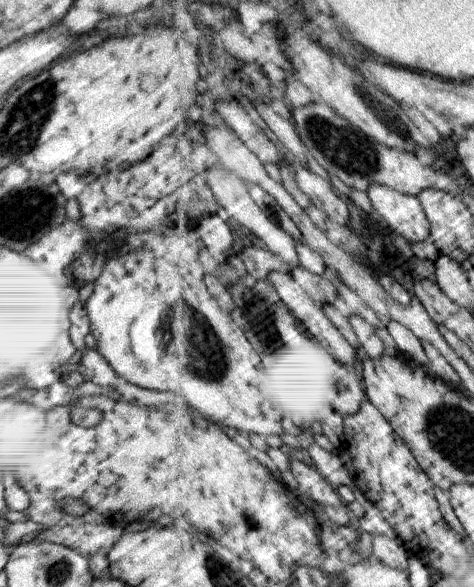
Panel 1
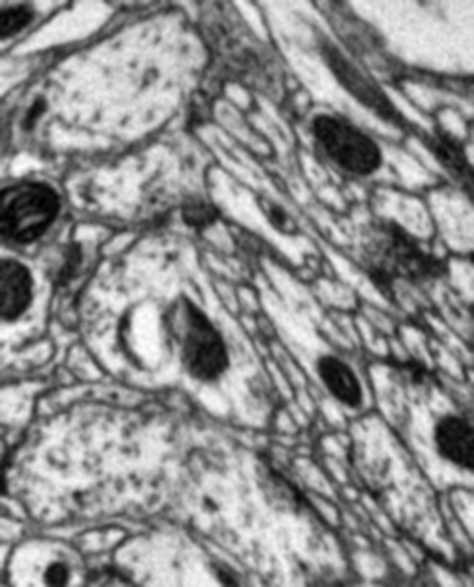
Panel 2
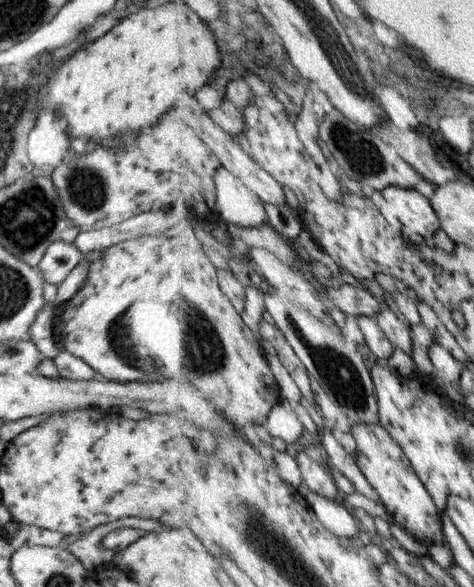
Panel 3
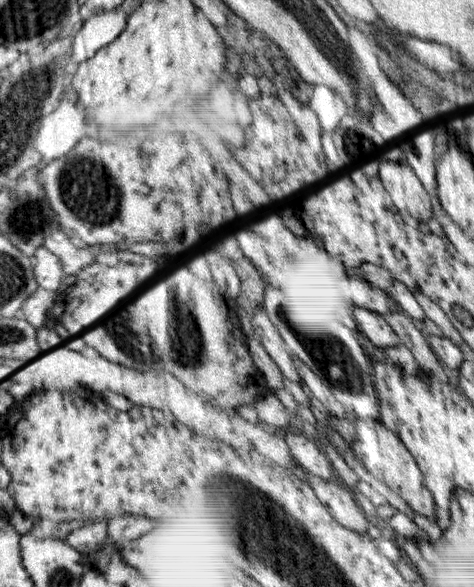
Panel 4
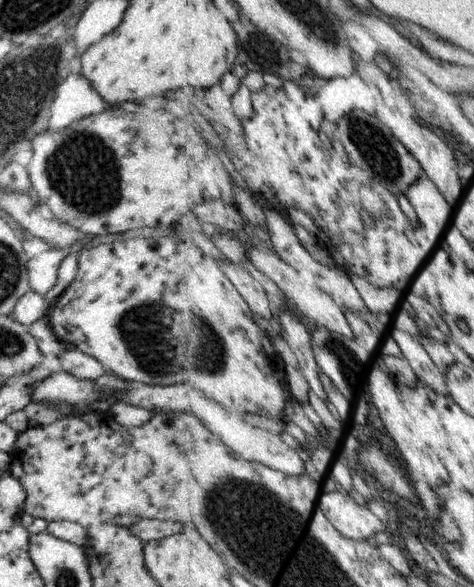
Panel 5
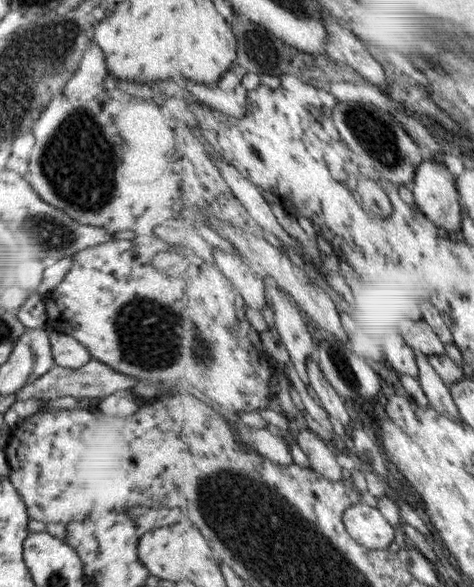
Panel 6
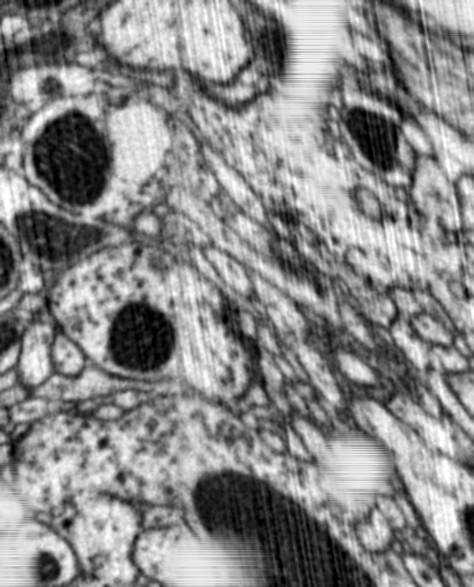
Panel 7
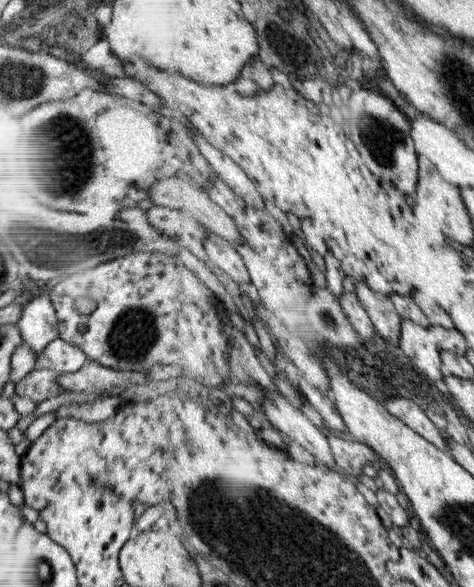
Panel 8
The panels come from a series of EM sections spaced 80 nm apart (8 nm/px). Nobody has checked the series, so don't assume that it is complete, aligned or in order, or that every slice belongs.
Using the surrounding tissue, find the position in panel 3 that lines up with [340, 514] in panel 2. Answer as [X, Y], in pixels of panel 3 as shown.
[339, 521]

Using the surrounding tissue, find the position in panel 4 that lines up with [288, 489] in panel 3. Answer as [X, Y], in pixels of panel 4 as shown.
[281, 474]

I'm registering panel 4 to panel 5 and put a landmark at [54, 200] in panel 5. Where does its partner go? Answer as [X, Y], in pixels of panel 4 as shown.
[56, 211]

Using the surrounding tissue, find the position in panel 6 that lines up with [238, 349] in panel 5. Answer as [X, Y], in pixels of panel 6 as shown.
[233, 346]

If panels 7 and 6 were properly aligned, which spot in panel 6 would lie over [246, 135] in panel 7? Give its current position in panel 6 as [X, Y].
[246, 134]

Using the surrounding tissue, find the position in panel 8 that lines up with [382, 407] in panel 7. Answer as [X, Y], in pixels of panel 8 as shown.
[380, 407]

